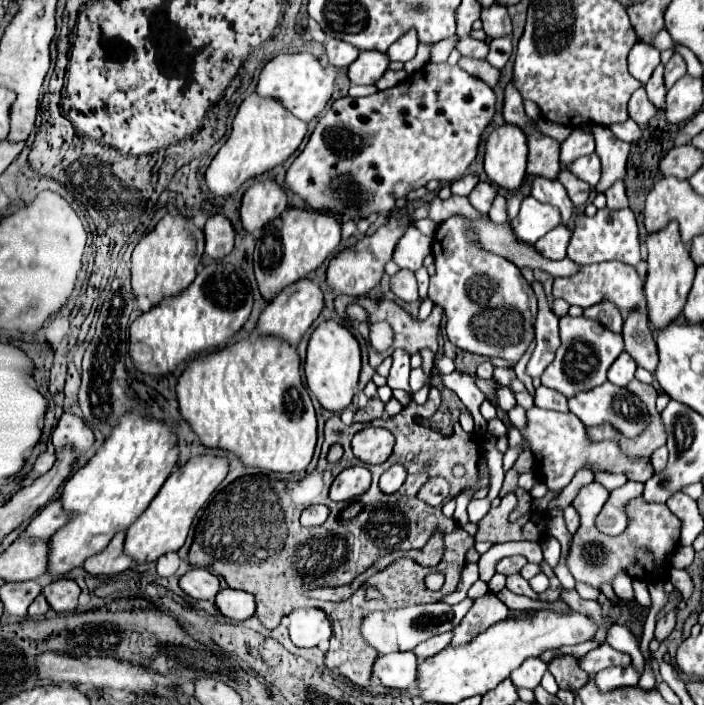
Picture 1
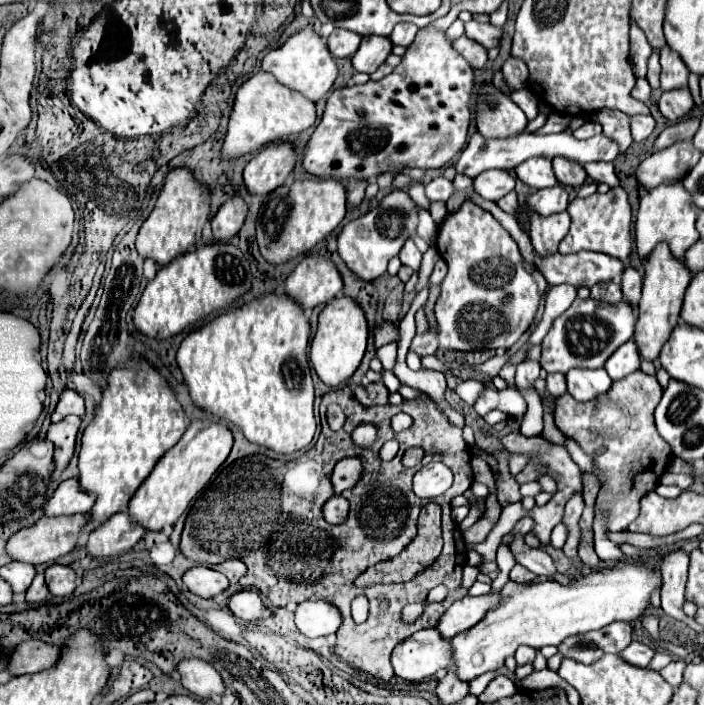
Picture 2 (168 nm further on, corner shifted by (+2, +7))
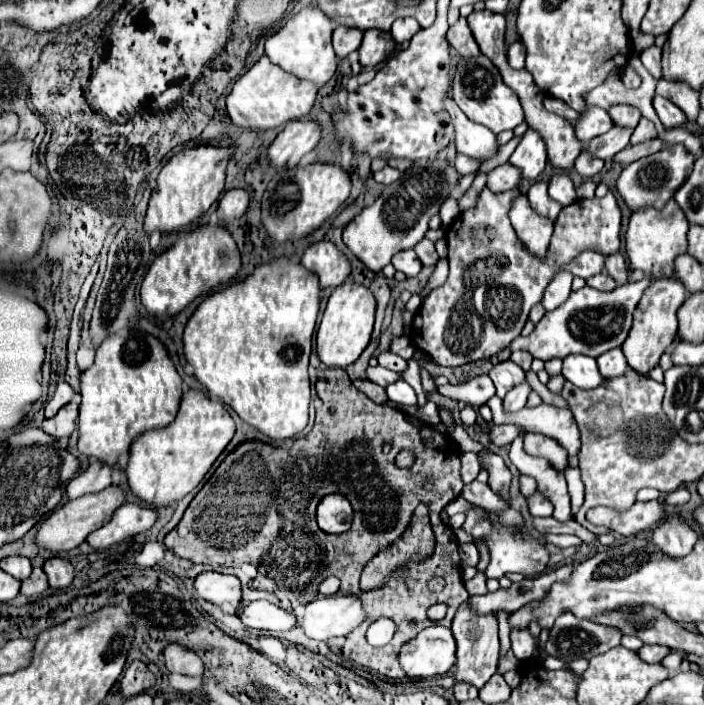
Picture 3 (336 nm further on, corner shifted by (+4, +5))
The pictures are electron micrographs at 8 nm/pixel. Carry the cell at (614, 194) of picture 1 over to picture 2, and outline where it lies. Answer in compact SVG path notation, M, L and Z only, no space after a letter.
M589 163L585 165L585 171L595 183L607 183L611 189L619 187L619 179L613 171L613 163Z

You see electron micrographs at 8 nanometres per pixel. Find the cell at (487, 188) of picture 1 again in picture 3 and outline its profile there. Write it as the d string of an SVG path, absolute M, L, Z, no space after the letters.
M505 163L501 167L495 167L493 171L489 171L487 175L487 187L495 193L499 191L509 191L509 189L515 189L519 187L519 183L523 181L521 177L521 171L511 165L511 163Z

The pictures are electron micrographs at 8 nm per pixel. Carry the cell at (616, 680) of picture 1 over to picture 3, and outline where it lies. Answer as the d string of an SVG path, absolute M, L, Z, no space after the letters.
M643 645L639 649L639 657L647 663L659 663L669 653L671 653L671 647L665 647L665 645Z

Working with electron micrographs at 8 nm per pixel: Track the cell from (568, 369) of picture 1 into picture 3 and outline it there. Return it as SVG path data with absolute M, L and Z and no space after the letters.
M641 279L635 283L625 283L621 287L615 287L613 291L597 291L591 287L583 287L579 291L573 291L569 299L559 305L553 311L547 311L543 319L535 325L533 333L523 337L519 335L511 343L511 351L523 349L529 351L533 357L549 361L553 357L565 359L567 355L589 355L589 357L599 357L601 353L621 347L625 341L631 321L633 321L633 311L643 295L643 291L651 285L651 279Z

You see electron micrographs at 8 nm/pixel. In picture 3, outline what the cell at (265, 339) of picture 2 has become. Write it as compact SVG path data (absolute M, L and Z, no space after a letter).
M279 257L279 259L271 259L259 267L255 267L253 273L249 273L245 279L241 279L239 283L231 283L227 287L221 287L213 293L209 293L199 307L195 309L195 313L191 315L187 327L185 327L185 335L183 335L183 343L185 343L185 357L187 361L195 367L195 377L207 387L207 391L211 395L217 395L223 403L227 403L245 423L253 425L255 429L259 429L261 433L265 433L271 439L277 441L285 441L285 439L293 439L299 433L303 433L303 429L307 427L307 419L309 419L309 375L307 375L307 365L309 365L309 353L311 353L311 335L315 331L315 321L317 321L317 313L319 313L319 279L313 271L305 269L301 263L295 263L291 257Z

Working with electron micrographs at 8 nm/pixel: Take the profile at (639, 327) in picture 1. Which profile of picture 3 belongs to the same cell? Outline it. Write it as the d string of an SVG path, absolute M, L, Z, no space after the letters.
M613 253L613 255L607 255L605 257L605 271L617 281L617 285L627 283L629 271L627 271L627 263L621 257L621 253Z

